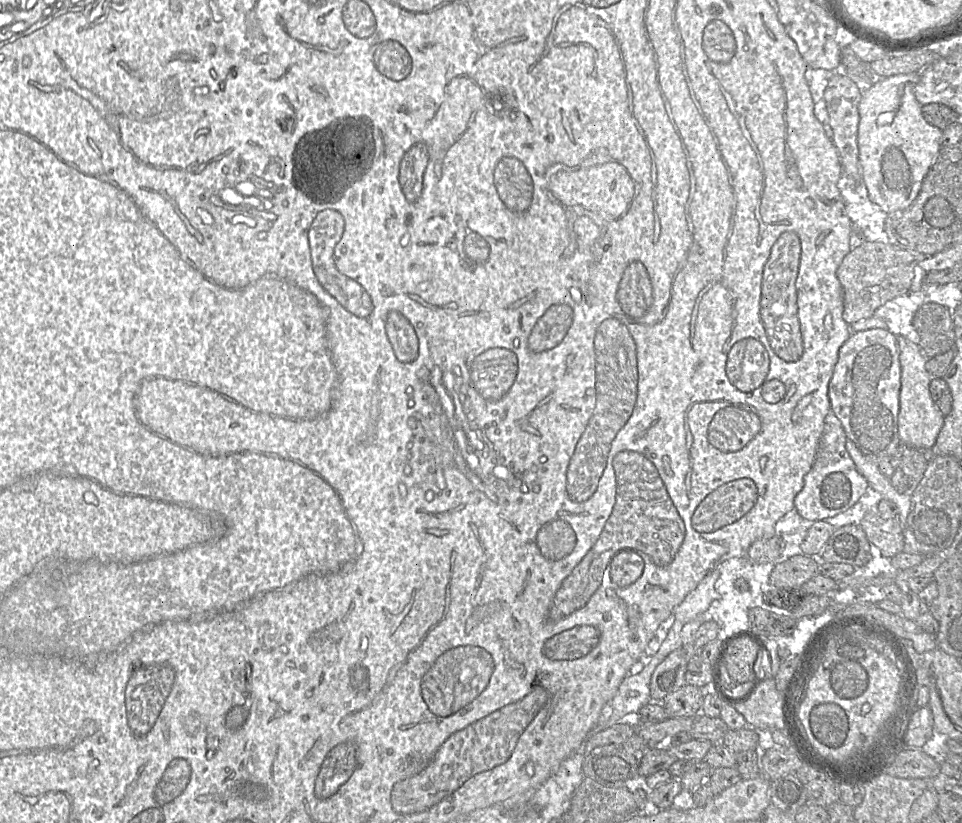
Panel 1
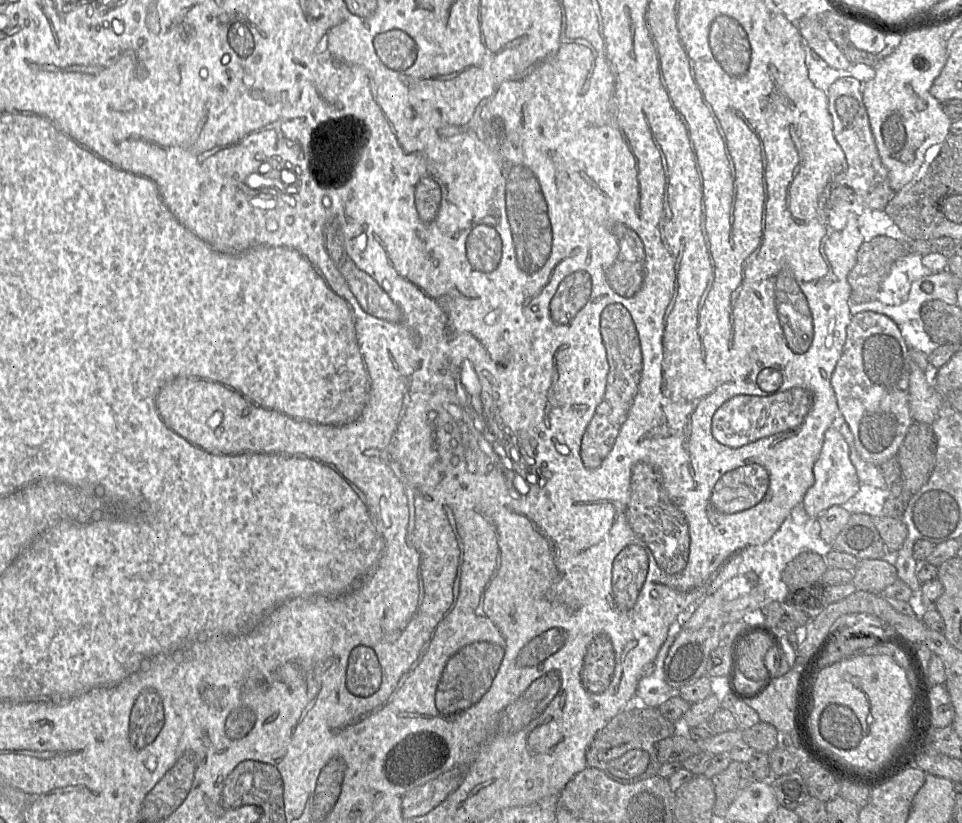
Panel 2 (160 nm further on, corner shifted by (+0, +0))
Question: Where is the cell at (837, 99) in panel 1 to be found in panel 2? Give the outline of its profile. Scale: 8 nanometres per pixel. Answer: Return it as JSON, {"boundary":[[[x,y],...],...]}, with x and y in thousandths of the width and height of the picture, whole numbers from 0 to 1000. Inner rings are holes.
{"boundary":[[[876,94],[866,100],[860,112],[861,134],[866,149],[866,162],[875,180],[879,196],[879,222],[887,230],[892,245],[909,255],[919,255],[931,232],[926,227],[924,211],[918,200],[905,158],[901,134],[896,119],[897,101],[888,94]]]}

